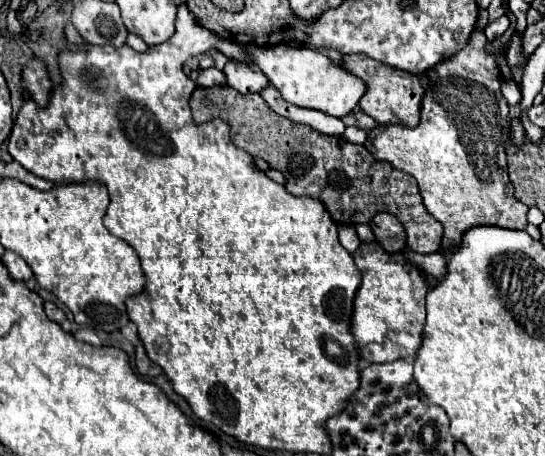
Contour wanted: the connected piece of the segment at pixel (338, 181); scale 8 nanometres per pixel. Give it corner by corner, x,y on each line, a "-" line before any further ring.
213,86
213,88
195,88
191,94
191,110
193,110
193,120
195,122
207,122
211,118
221,118
231,126
231,140
235,146
247,150
255,158
263,158
269,162
271,168
283,172
287,178
285,188
295,194
295,196
309,196
325,204
327,212
337,224
367,224
377,212
389,212
399,218
399,222
405,228
407,234
407,248
419,254
435,254
441,252
441,240
443,240
443,228
441,224
429,216
429,212
423,206
417,182
413,176
393,168
389,162
379,162
375,160
365,146
361,144
351,144
343,140
343,136
325,136
317,130
313,130
307,124
297,124
291,122
283,116
277,116
269,106
263,102
259,94
241,94
235,88
229,86

